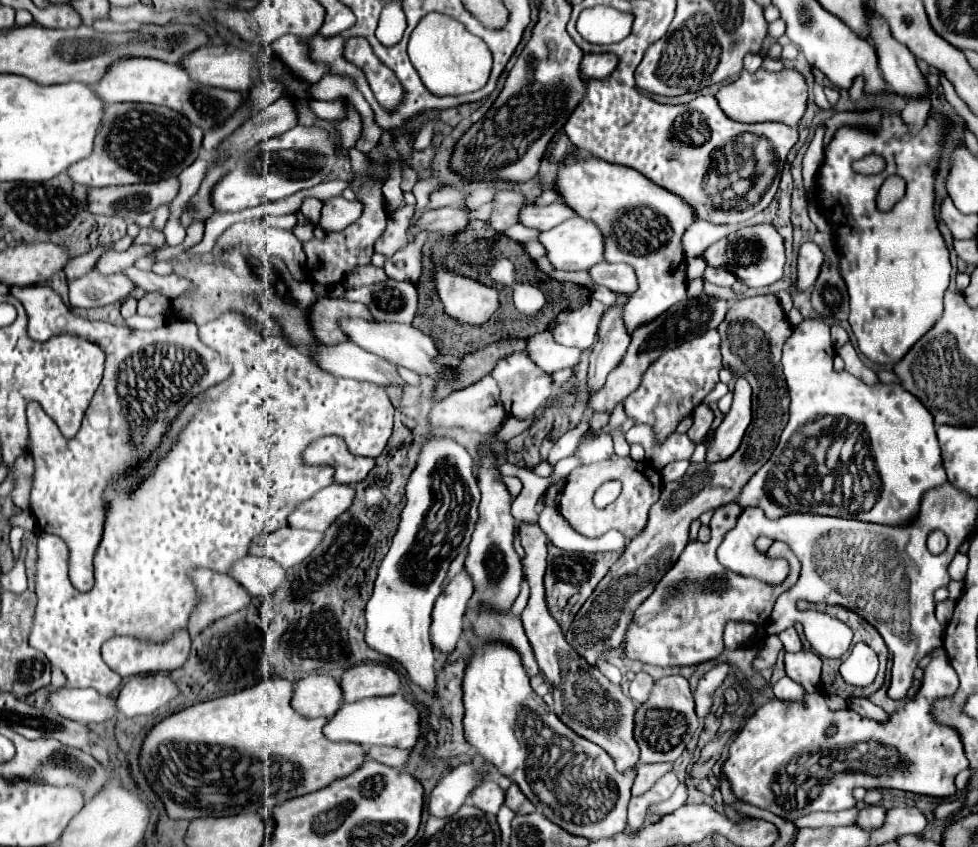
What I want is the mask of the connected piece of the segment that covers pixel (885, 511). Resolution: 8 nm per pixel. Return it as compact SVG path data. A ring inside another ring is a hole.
M805 319L799 327L793 329L793 335L787 339L787 343L785 343L785 347L783 347L783 357L781 357L783 375L785 375L785 381L787 381L787 387L789 387L789 397L791 397L791 405L789 405L789 421L787 421L787 425L785 425L785 429L783 429L783 433L781 433L779 445L775 447L771 459L769 459L769 461L767 461L767 463L765 463L765 465L763 465L763 467L761 467L761 469L751 477L751 479L749 479L749 483L743 487L743 491L741 491L737 503L739 503L743 509L745 509L745 507L761 507L763 513L765 513L769 519L779 519L779 517L783 517L783 515L795 511L795 513L819 513L819 515L851 517L851 519L859 519L859 521L875 521L875 523L883 523L883 525L903 525L903 523L907 523L907 521L911 521L911 519L915 517L923 493L925 493L927 489L937 487L937 485L941 485L941 483L947 481L947 477L945 477L945 469L943 469L943 463L941 463L939 441L937 441L937 437L935 437L933 417L931 417L931 413L923 407L923 403L921 403L915 395L907 393L907 391L905 391L901 385L897 385L897 383L889 383L889 385L877 383L877 385L871 387L871 385L863 383L861 379L853 377L853 375L847 373L847 371L835 371L835 369L833 369L833 355L835 355L835 349L833 349L831 339L829 339L829 325L827 325L827 323L823 323L823 321L819 321L819 319ZM845 421L857 425L859 429L863 427L863 433L865 433L865 429L869 429L869 447L873 449L873 455L871 455L871 471L847 471L849 465L847 465L847 467L839 467L839 481L837 481L837 475L835 475L835 469L833 469L833 467L817 467L815 471L809 471L811 467L809 467L809 449L807 449L807 443L813 443L813 445L821 443L821 441L819 441L821 437L827 439L827 435L833 435L831 431L829 431L829 433L823 431L825 425L839 425L839 427L845 429Z

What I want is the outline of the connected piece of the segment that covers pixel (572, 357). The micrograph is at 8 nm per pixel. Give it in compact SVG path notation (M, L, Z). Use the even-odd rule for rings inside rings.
M549 331L527 339L527 353L529 353L529 359L545 373L555 373L559 369L573 367L575 363L579 363L579 357L581 357L579 349L571 349L555 343Z

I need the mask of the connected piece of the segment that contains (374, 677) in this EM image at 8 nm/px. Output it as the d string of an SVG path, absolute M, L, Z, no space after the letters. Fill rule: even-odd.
M369 663L347 669L339 679L345 703L375 695L395 695L399 691L399 685L399 675L391 667Z

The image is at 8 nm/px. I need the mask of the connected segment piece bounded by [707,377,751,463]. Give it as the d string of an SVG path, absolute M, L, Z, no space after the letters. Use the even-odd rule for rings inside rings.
M737 377L733 389L733 405L725 415L723 423L717 427L717 433L707 449L707 461L723 461L741 445L745 429L751 423L751 385L747 379Z

